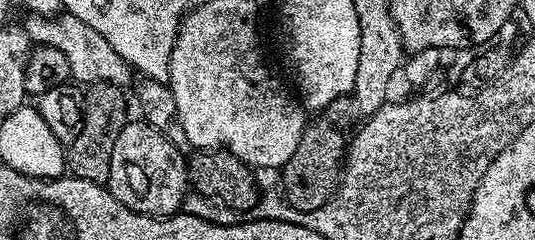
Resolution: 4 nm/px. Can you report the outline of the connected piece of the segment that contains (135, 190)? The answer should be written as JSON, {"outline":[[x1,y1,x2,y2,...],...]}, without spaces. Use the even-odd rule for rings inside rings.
{"outline":[[128,121,121,133,117,133,117,145,113,145,113,162,109,164,105,186,131,211,156,217,174,215,189,192,187,159,161,131,142,121]]}

